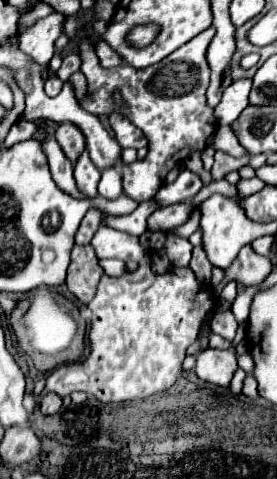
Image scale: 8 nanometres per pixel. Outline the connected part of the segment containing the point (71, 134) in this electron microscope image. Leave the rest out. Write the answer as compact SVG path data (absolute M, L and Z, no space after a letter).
M65 122L65 124L61 124L57 128L55 140L59 142L59 146L67 154L67 158L71 158L71 162L75 162L79 158L79 154L85 150L85 136L83 136L83 132L75 124L71 124L71 122Z

